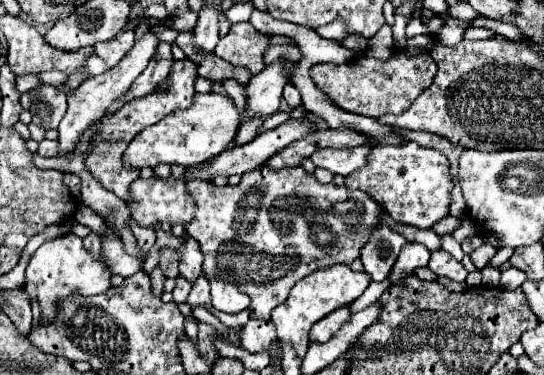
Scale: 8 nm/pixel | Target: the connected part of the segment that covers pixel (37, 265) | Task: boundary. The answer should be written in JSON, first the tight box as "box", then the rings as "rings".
{"box":[24,233,110,325],"rings":[[[68,233],[64,237],[58,237],[54,241],[40,245],[26,267],[24,289],[26,289],[30,301],[38,301],[40,321],[44,325],[52,325],[56,321],[60,305],[70,295],[74,295],[74,293],[98,295],[98,293],[104,293],[108,287],[110,287],[110,275],[108,275],[104,263],[92,259],[92,255],[88,251],[84,251],[82,239],[76,237],[74,233]]]}

